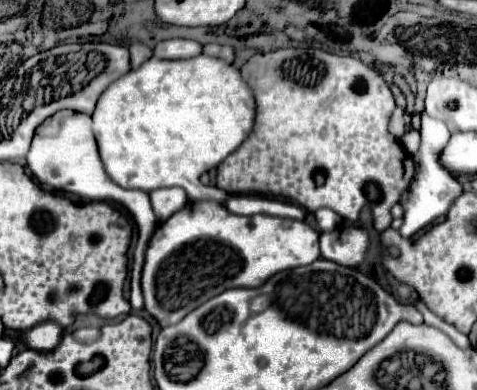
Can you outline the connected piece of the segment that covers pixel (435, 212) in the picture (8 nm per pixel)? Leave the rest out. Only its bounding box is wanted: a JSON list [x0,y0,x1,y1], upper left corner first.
[399,112,461,238]

